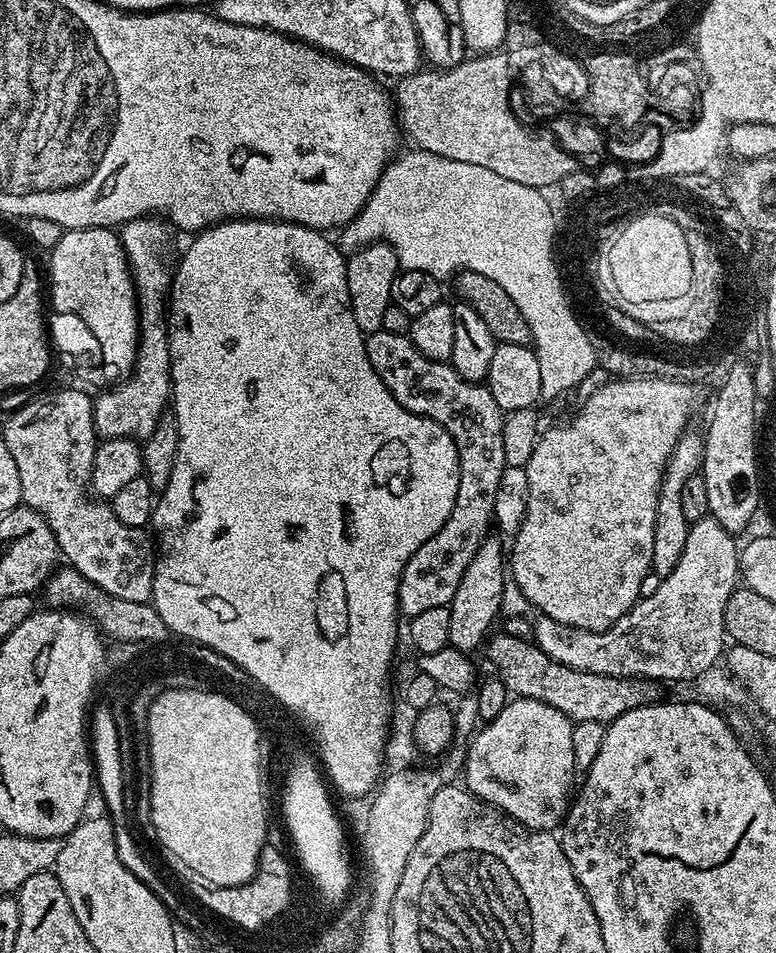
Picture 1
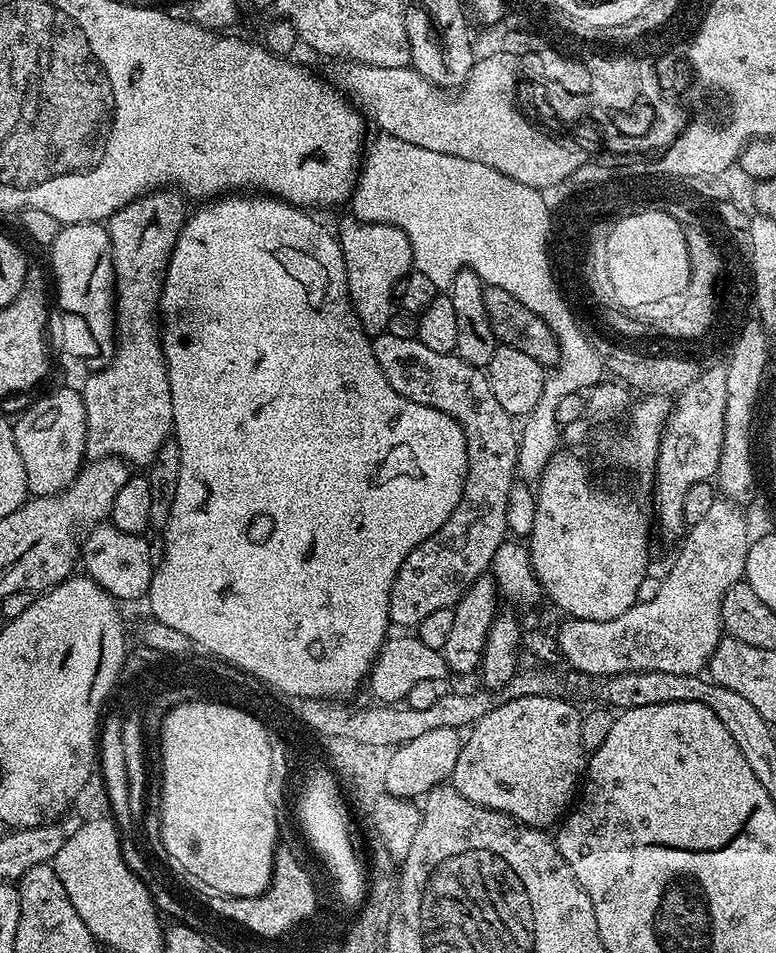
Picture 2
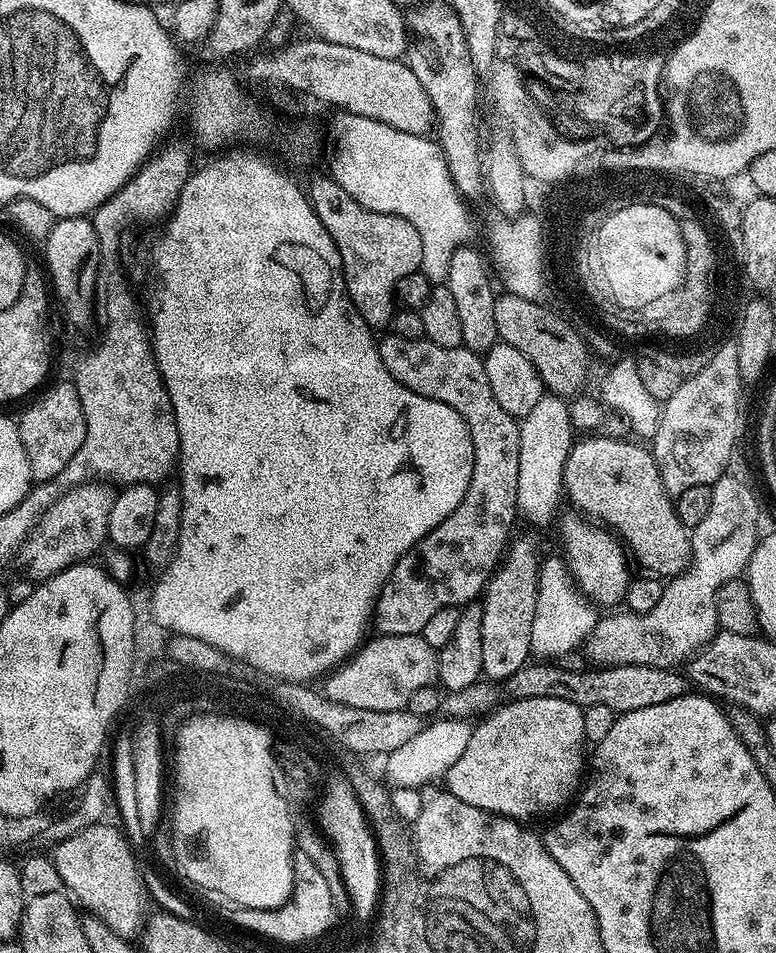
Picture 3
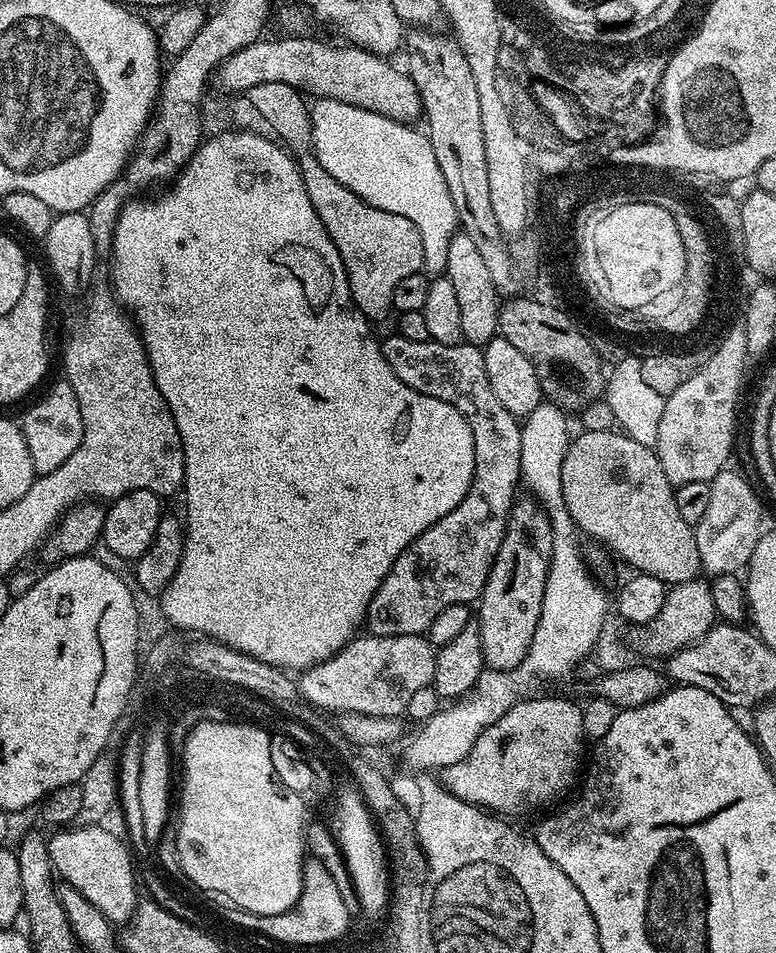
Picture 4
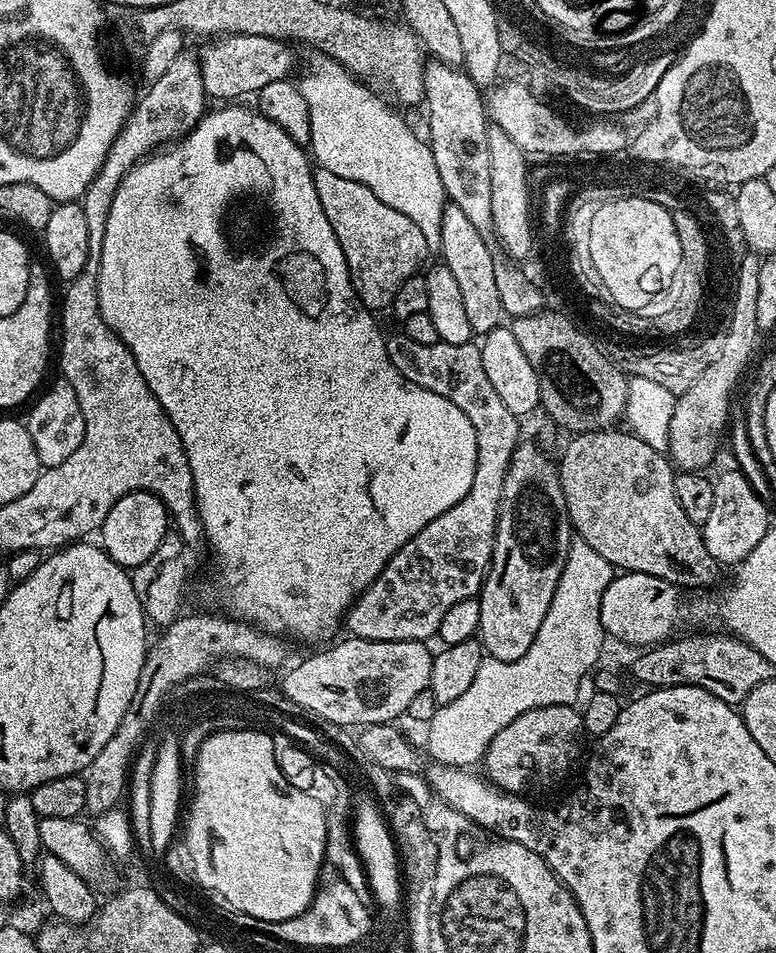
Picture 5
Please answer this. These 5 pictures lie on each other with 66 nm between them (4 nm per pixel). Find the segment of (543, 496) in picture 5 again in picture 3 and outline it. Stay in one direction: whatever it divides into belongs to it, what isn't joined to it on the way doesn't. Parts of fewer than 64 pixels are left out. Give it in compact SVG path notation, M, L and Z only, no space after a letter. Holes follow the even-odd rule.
M520 540L515 544L516 541L507 549L500 567L492 573L482 593L482 673L492 682L503 682L510 678L520 667L529 663L533 655L531 627L534 621L537 576L540 573L541 561L536 558L535 550L526 541Z

